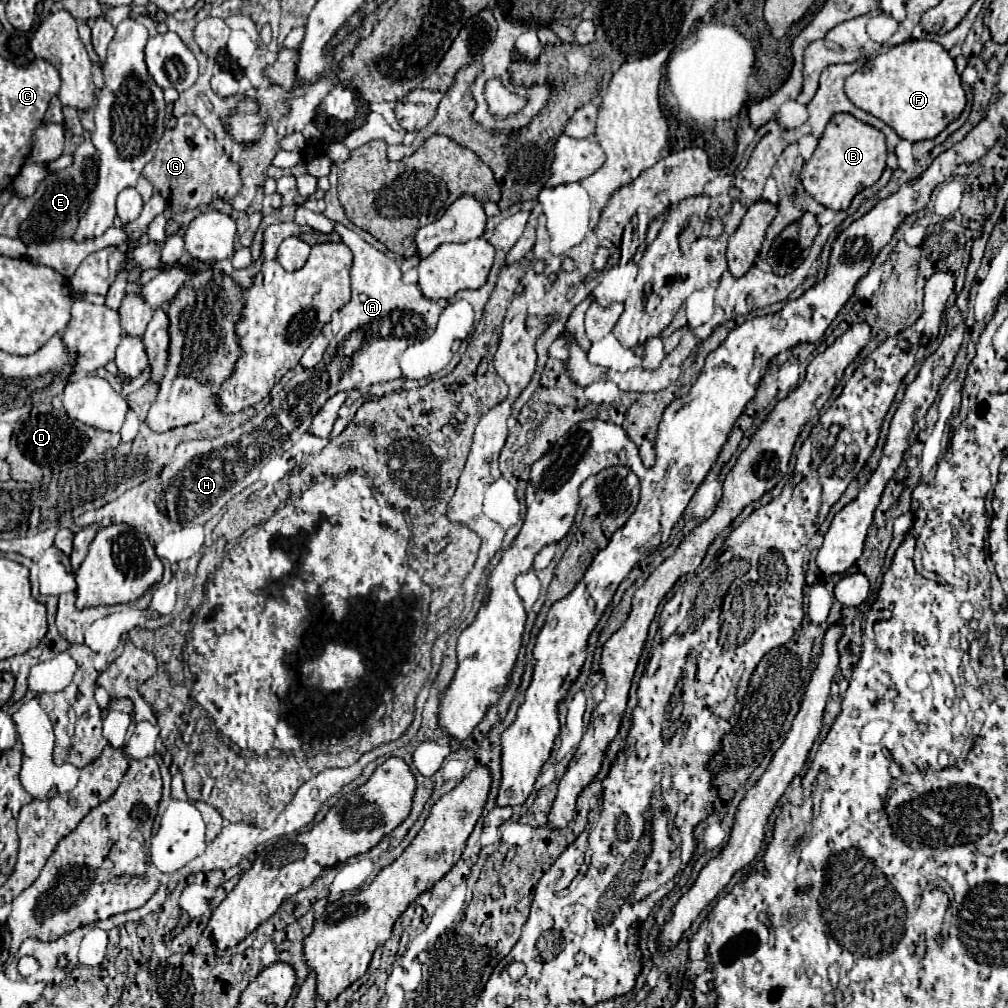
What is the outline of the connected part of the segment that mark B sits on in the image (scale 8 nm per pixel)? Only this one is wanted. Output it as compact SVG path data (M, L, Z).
M838 113L826 125L826 131L812 155L800 171L804 189L824 207L842 211L848 209L854 195L872 187L886 169L886 141L884 133L858 121L854 115Z

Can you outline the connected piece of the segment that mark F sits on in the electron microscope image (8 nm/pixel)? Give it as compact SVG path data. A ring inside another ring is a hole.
M928 39L900 43L870 59L864 69L846 79L846 95L856 107L876 115L912 143L934 139L966 107L966 93L954 59L940 43Z

